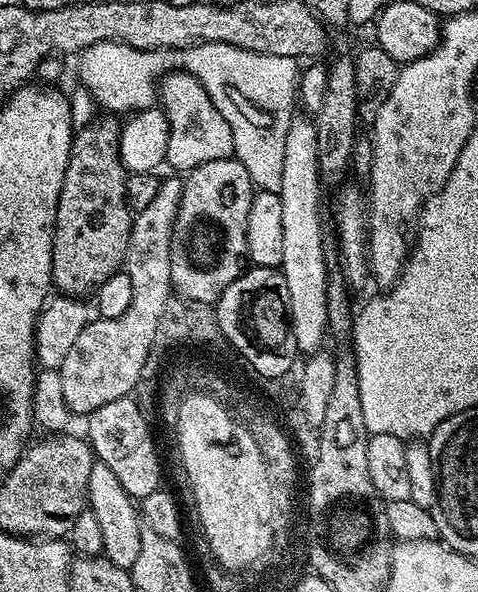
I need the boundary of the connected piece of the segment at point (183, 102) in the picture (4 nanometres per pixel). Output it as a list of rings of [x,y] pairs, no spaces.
[[[174,70],[160,81],[159,107],[169,123],[165,164],[173,167],[174,173],[187,174],[207,162],[228,160],[233,156],[231,126],[227,126],[227,118],[215,110],[215,102],[211,102],[207,90],[203,90],[197,77],[190,72]]]

